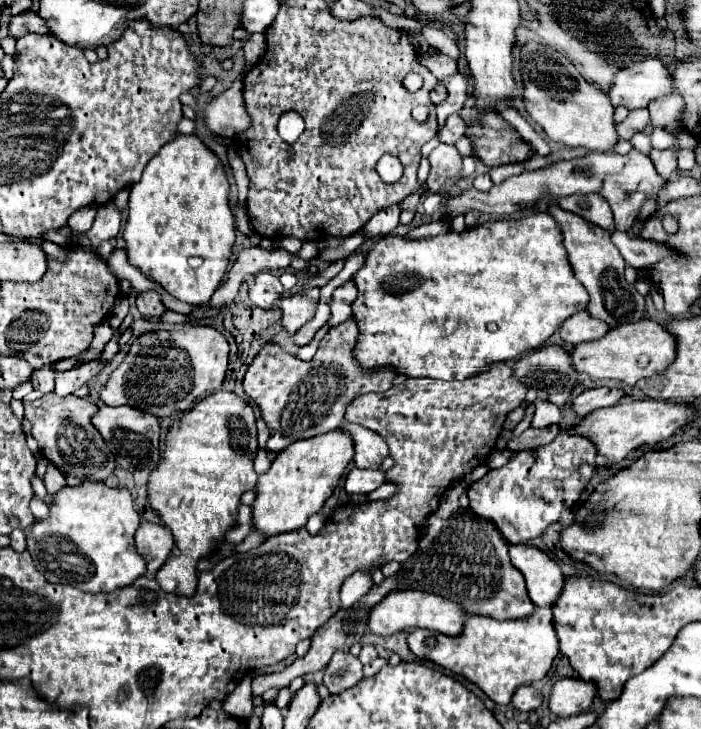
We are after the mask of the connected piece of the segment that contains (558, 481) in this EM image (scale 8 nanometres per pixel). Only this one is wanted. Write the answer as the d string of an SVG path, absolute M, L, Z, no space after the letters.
M560 432L552 444L536 448L536 452L518 452L508 460L508 464L490 470L484 478L470 484L466 492L470 498L470 508L480 518L492 520L510 544L538 538L550 524L558 522L566 508L580 498L584 486L594 474L594 466L588 464L588 460L594 460L594 456L596 448L592 448L588 440Z

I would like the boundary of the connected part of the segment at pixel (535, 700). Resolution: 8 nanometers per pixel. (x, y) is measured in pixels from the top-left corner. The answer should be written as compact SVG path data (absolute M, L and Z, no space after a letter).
M520 686L512 696L512 706L520 712L534 712L542 704L542 694L532 686Z

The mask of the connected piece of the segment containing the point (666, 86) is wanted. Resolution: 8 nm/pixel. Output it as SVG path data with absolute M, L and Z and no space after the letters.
M646 58L642 62L634 62L628 68L622 68L612 78L606 94L614 108L646 108L650 100L672 94L672 76L668 76L668 66L662 60Z

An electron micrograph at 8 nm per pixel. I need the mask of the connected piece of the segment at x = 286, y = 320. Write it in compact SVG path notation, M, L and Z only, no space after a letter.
M312 288L308 292L300 292L280 300L282 306L282 326L288 334L298 332L308 320L312 320L320 298L320 288Z

